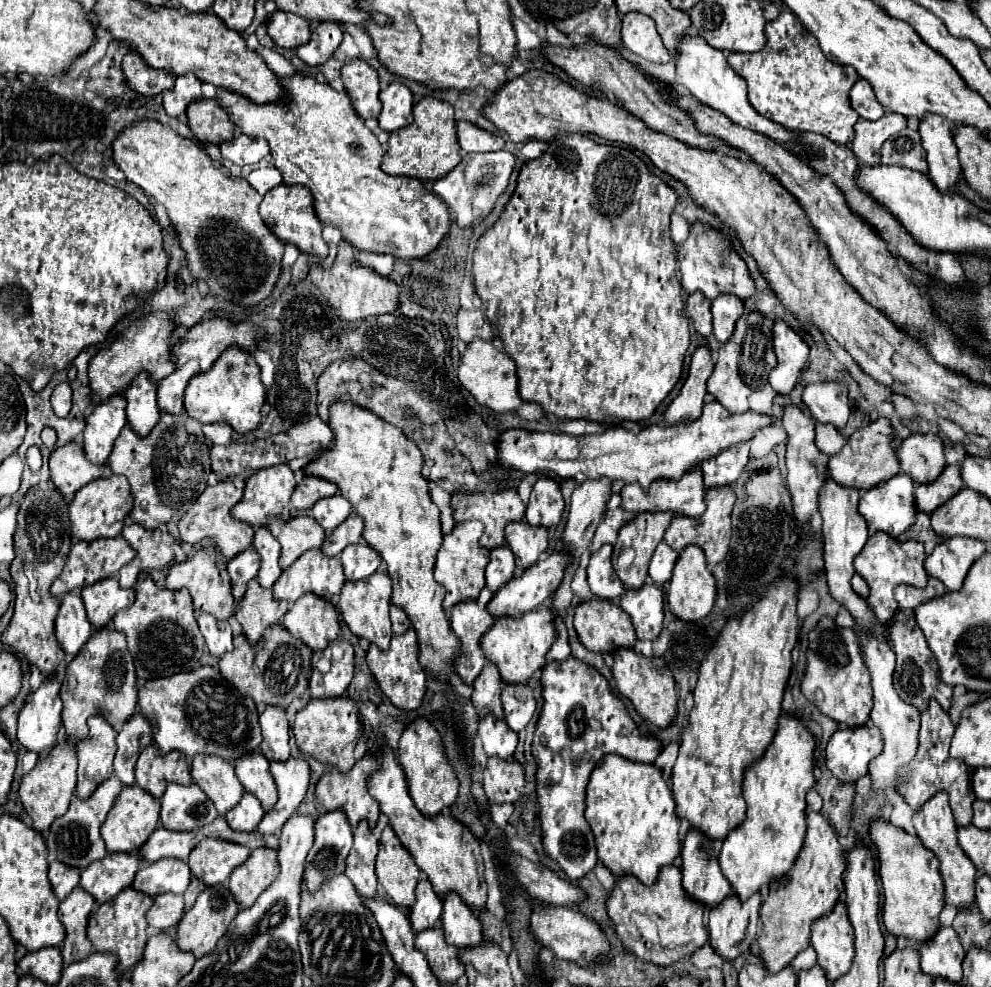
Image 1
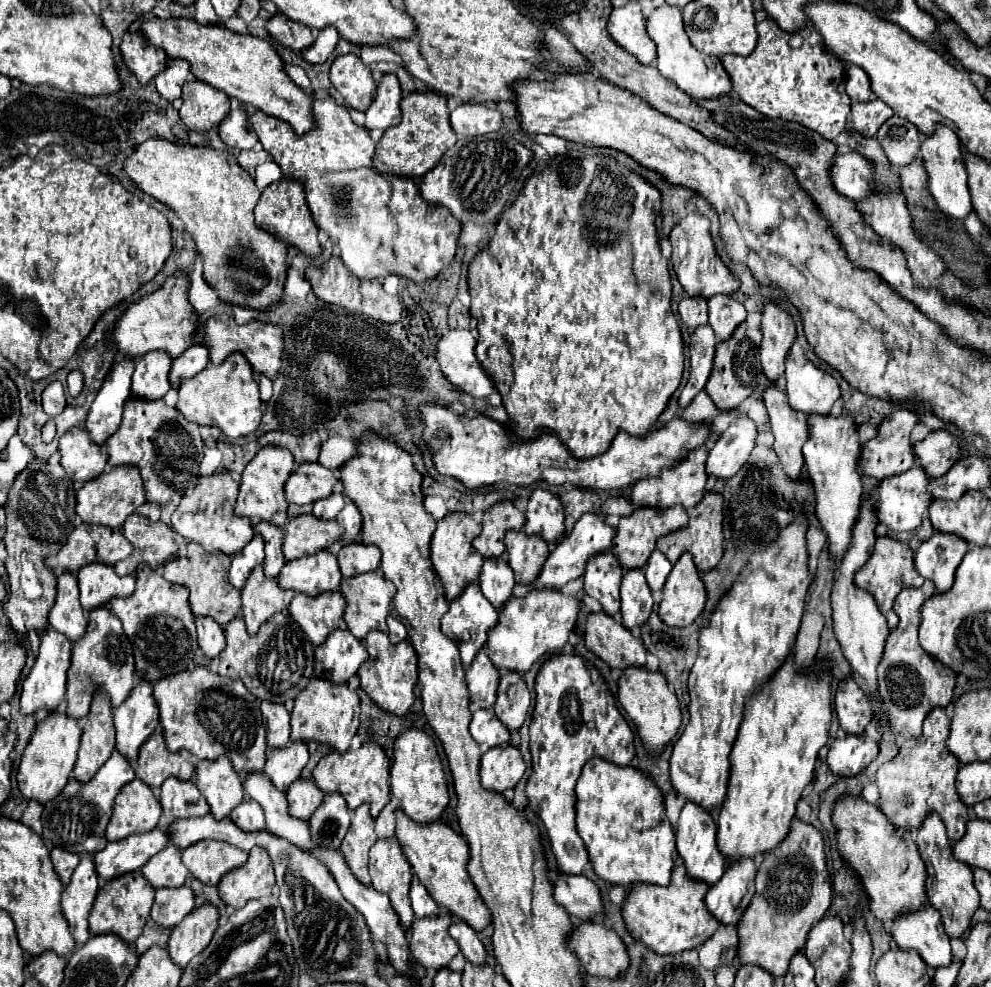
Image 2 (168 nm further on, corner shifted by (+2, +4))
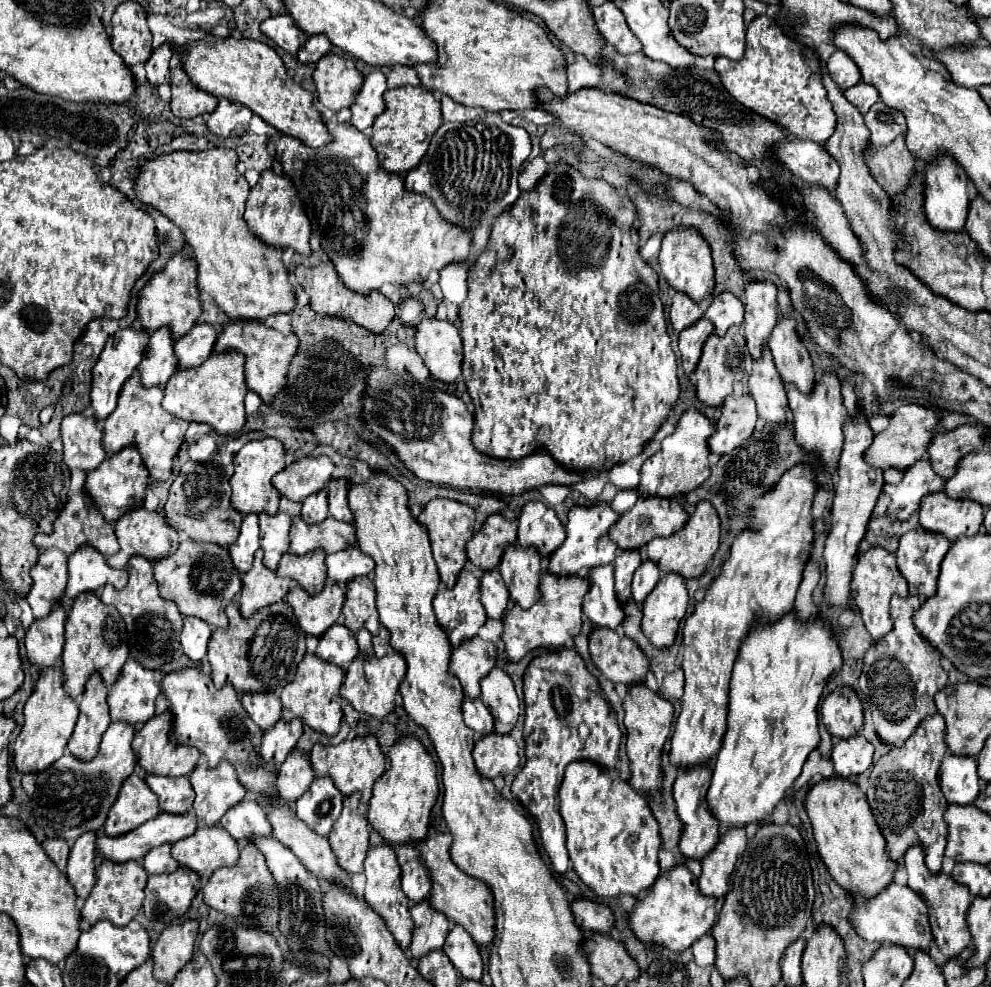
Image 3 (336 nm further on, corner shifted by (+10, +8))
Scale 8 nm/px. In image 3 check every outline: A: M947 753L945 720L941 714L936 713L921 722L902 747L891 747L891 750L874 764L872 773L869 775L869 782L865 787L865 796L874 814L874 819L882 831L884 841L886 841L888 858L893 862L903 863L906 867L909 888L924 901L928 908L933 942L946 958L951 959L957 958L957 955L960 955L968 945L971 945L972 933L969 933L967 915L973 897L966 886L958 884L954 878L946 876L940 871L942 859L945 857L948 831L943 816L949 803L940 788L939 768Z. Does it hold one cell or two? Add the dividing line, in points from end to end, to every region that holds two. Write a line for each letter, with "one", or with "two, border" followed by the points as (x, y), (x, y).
A: two, border (903, 862), (905, 852), (918, 845), (923, 850), (925, 865), (933, 873), (940, 873)

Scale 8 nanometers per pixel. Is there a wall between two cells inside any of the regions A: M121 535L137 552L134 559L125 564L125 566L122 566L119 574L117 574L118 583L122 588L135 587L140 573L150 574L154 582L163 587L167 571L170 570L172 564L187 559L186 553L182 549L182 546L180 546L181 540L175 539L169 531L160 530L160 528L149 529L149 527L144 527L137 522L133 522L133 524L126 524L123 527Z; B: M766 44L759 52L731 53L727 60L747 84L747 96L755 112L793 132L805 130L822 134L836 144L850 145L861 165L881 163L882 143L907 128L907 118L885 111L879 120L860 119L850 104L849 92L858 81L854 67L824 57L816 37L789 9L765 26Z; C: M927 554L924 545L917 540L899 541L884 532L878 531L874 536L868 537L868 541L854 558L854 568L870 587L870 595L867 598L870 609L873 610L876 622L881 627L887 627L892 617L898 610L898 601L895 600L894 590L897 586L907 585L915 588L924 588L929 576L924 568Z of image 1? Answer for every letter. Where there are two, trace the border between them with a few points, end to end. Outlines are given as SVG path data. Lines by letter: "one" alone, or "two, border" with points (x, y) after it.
A: one
B: two, border (859, 119), (853, 124), (854, 135), (850, 140), (850, 145)
C: one

